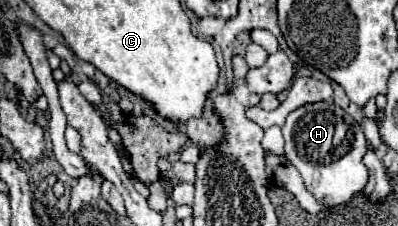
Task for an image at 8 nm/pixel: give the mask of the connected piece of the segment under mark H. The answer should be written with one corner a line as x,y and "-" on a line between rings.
320,101
294,109
282,125
282,135
286,141
284,155
300,171
306,189
326,207
336,207
350,201
364,189
368,181
368,169
362,165
362,157
366,153
366,137
358,121
346,121
344,117
346,115
342,107
334,105
332,101

